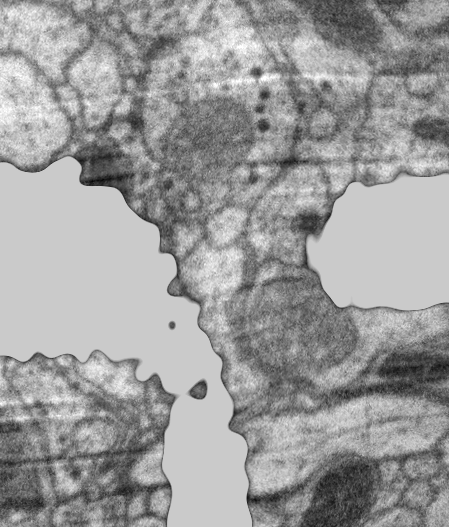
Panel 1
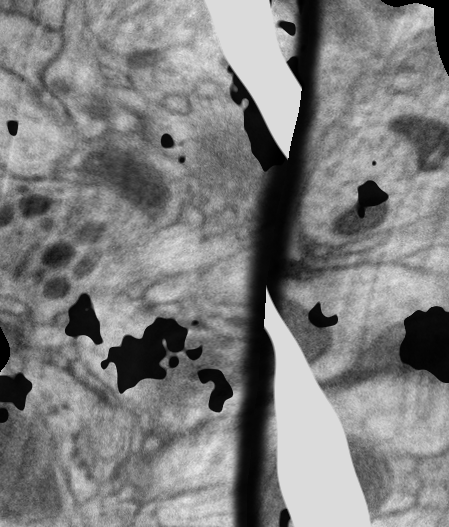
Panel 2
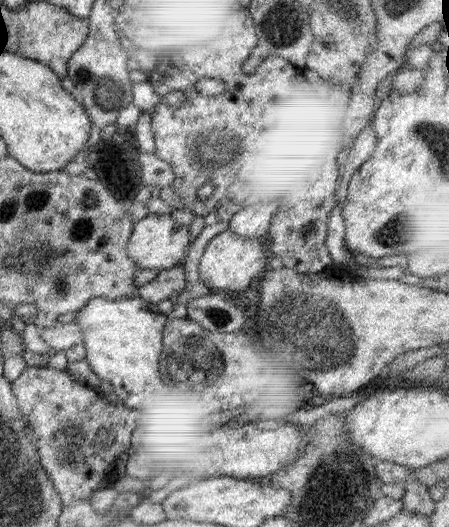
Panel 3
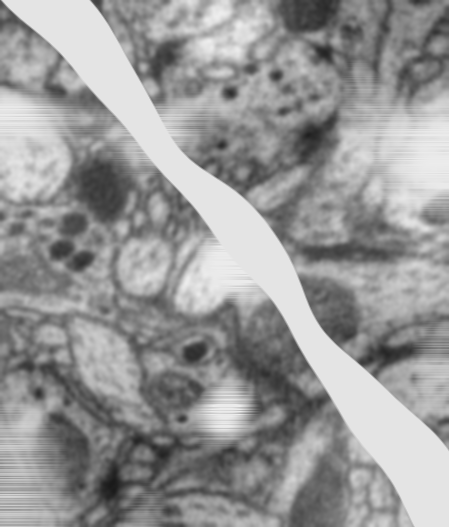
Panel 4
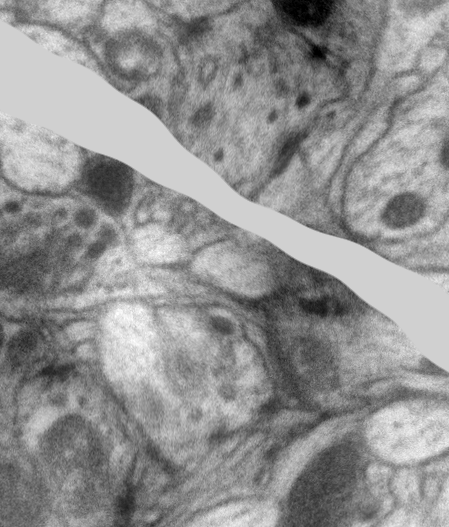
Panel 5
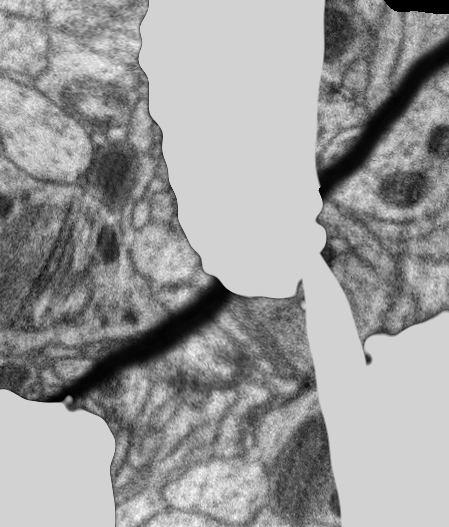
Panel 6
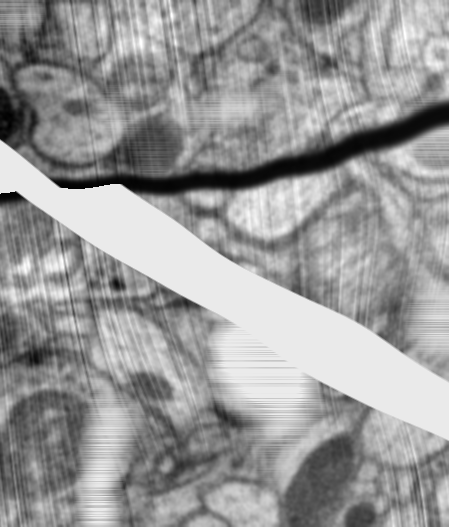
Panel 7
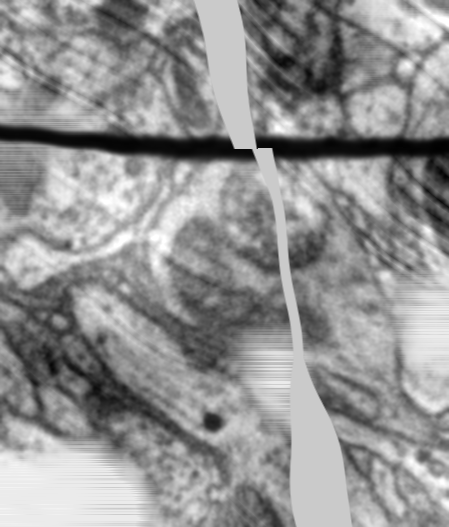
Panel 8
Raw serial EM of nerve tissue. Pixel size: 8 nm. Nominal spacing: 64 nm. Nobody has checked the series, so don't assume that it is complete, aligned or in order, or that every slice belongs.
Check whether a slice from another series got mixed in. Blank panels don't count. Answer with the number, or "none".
8

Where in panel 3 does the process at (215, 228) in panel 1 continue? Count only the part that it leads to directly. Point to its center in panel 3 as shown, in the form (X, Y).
(252, 222)

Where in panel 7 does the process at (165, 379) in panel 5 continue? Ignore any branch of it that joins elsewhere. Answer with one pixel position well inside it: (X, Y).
(143, 355)

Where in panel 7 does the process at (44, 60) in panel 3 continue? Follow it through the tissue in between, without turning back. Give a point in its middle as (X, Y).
(85, 28)

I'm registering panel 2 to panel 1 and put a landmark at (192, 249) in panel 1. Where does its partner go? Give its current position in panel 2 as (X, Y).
(225, 259)

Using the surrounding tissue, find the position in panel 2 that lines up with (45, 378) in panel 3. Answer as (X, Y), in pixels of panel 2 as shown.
(49, 376)

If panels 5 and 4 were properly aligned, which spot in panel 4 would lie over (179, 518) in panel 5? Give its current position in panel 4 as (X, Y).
(168, 493)

